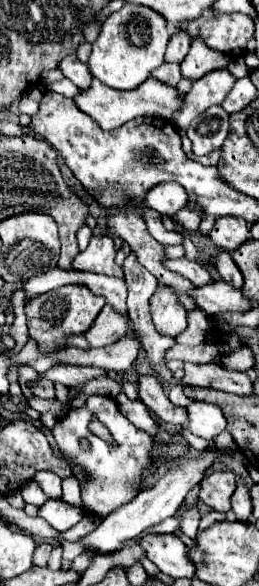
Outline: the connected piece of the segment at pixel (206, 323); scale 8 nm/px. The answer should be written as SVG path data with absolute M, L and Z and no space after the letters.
M196 309L187 313L188 326L184 332L178 335L176 342L186 344L186 346L196 346L206 340L206 336L211 329L211 319L206 312Z

